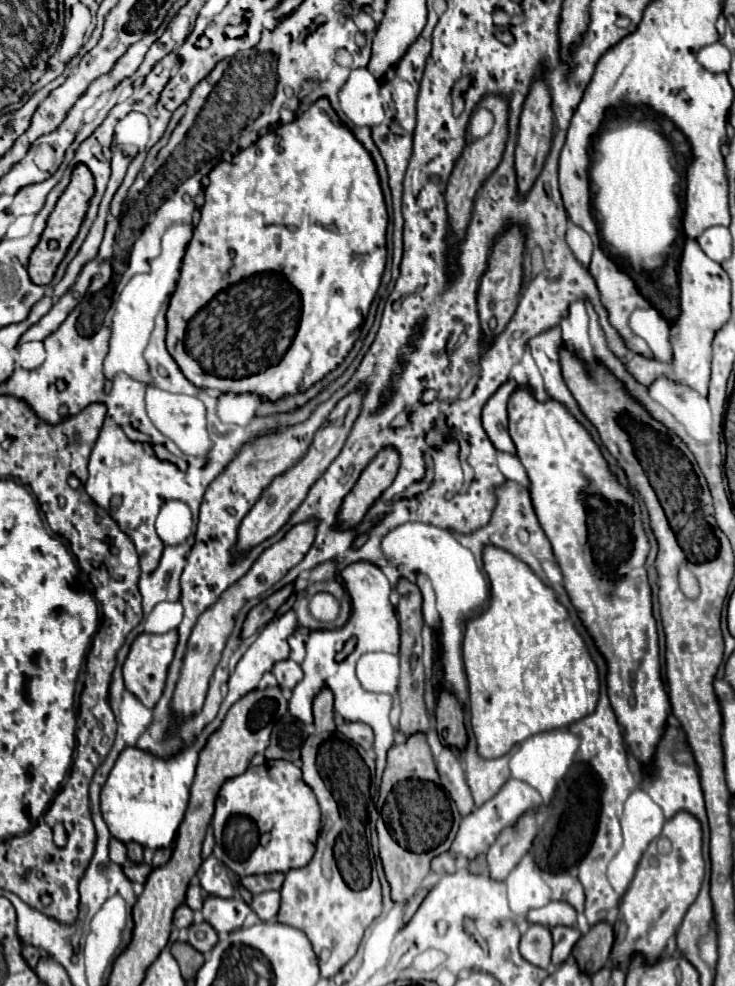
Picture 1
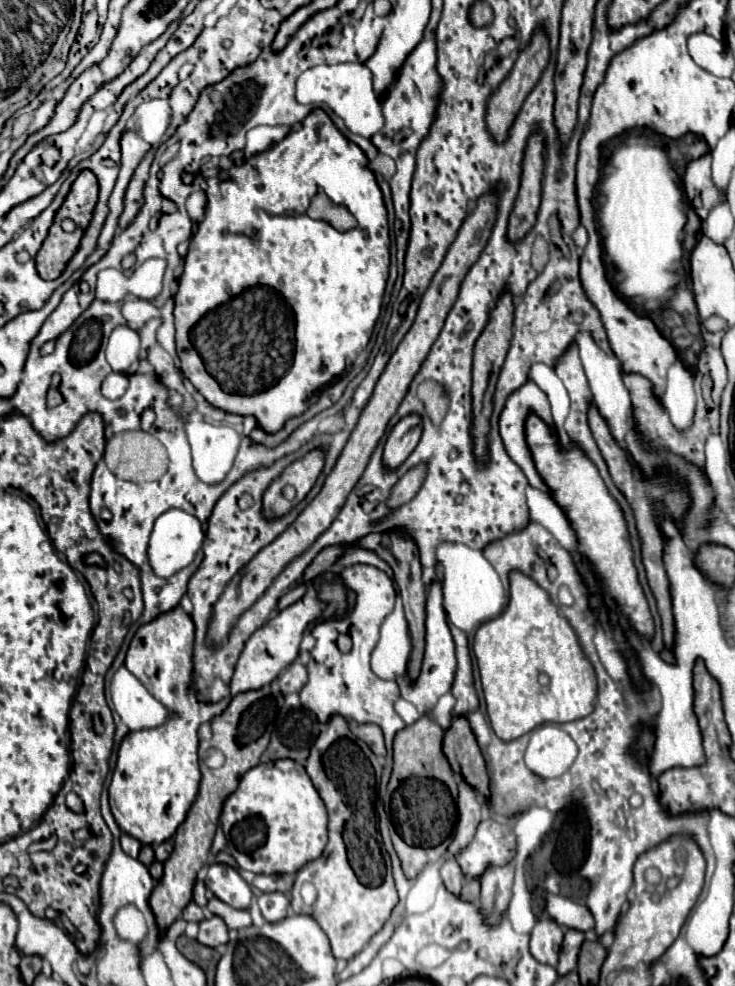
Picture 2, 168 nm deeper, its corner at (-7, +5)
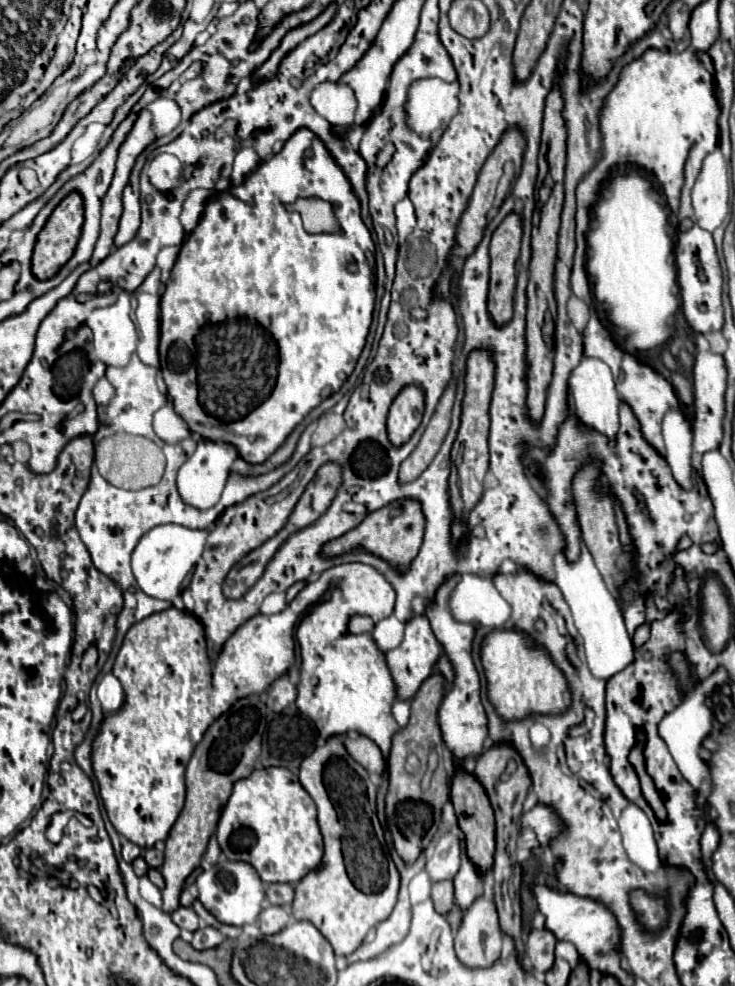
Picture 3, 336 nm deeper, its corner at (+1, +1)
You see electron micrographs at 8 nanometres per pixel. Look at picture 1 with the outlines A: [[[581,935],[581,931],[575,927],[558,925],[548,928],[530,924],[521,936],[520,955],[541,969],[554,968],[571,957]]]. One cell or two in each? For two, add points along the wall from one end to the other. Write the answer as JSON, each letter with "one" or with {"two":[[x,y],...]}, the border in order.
{"A":{"two":[[551,928],[552,947],[551,966]]}}

